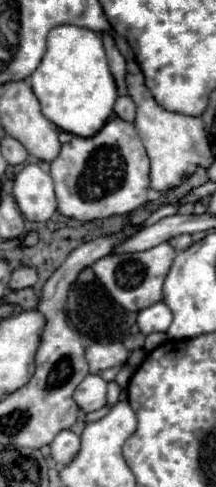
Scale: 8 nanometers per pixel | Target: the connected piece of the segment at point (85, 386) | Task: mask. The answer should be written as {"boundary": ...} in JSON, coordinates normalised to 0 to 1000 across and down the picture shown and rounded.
{"boundary":[[[403,770],[347,799],[347,828],[394,844],[449,844],[495,828],[495,782],[458,770]]]}

